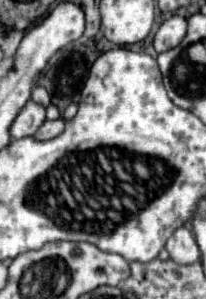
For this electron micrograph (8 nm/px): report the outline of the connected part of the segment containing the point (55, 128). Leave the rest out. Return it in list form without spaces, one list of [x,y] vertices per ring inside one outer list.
[[[60,118],[60,120],[54,120],[54,122],[46,120],[46,122],[38,128],[38,132],[34,134],[34,138],[36,138],[36,140],[52,140],[52,138],[56,138],[58,134],[62,134],[62,130],[64,130],[64,120],[62,120],[62,118]]]

